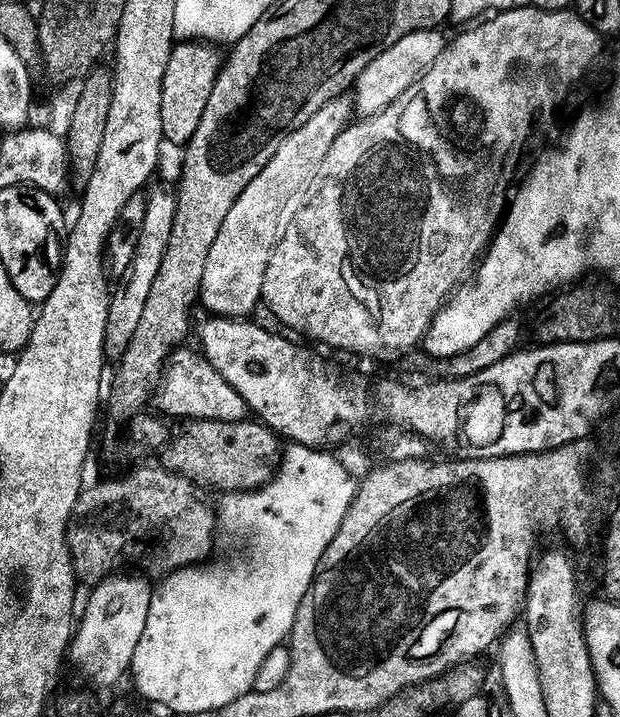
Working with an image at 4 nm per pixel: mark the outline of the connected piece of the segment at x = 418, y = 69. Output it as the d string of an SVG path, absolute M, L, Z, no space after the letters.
M428 29L425 32L416 31L402 38L401 42L396 42L394 46L387 48L378 58L372 60L354 85L356 91L358 90L358 96L352 102L355 113L361 119L376 116L392 105L410 86L416 84L429 66L444 52L446 39L444 40L442 35L444 34L441 31L435 29Z

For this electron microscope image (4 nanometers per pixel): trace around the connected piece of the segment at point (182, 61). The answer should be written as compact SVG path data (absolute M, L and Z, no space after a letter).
M180 42L173 47L170 66L166 66L166 78L162 82L162 130L167 143L187 146L194 138L222 67L222 56L215 51L219 52L204 42Z

